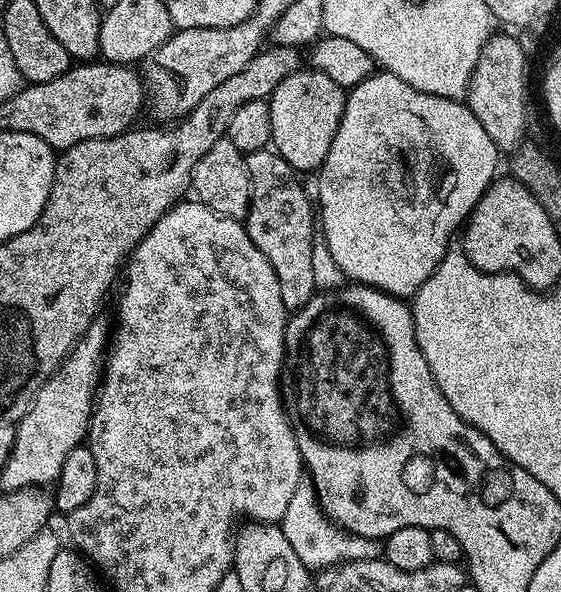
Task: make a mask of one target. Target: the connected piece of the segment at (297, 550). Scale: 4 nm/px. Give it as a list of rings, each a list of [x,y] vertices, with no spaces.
[[[301,478],[298,490],[294,490],[294,498],[290,498],[290,506],[286,514],[278,521],[290,546],[294,546],[294,554],[302,558],[302,562],[310,570],[335,568],[338,564],[345,564],[351,560],[374,560],[381,555],[381,541],[353,536],[352,533],[336,527],[324,514],[320,507],[320,500],[316,496],[316,487],[311,479]]]

